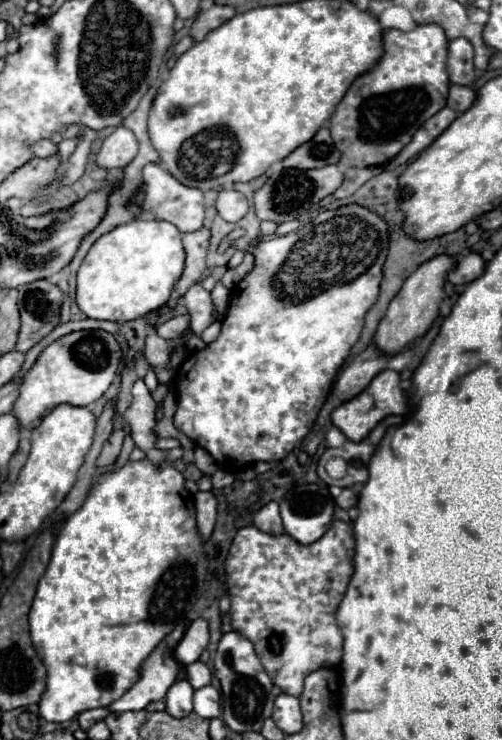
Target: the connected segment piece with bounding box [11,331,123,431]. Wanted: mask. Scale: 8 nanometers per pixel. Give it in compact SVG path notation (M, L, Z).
M75 331L47 345L33 367L21 377L19 395L11 409L11 413L17 417L19 431L35 429L43 415L47 415L59 403L85 407L97 401L119 373L121 361L123 351L115 337L107 331Z

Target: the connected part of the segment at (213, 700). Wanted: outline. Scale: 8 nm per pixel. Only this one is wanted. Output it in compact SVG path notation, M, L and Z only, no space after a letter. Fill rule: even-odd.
M207 685L199 691L195 691L193 695L193 703L195 703L195 713L199 717L205 717L205 719L213 719L213 717L219 717L221 715L221 705L219 705L219 691L213 687L213 685Z

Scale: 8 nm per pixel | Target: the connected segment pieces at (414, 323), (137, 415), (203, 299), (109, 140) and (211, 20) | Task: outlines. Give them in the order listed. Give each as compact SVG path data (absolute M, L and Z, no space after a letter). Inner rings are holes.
M437 255L435 259L423 263L411 277L407 277L401 291L389 303L387 315L381 319L379 329L377 329L375 337L373 337L373 343L383 353L387 353L387 355L399 353L413 339L421 337L425 333L425 327L429 327L435 321L435 317L439 313L439 303L443 301L443 285L445 285L447 275L451 273L451 267L455 267L455 257Z
M137 377L131 387L131 403L123 413L123 419L131 427L131 437L137 447L141 447L147 453L147 459L153 463L161 463L165 451L155 449L157 435L153 433L155 427L155 409L157 403L151 397L151 391L145 385L143 377Z
M195 283L183 295L183 303L185 303L189 319L191 319L191 329L197 335L201 335L203 329L211 325L211 315L213 315L211 293L207 293L199 283Z
M119 125L109 137L103 139L103 145L97 153L97 165L105 169L123 169L137 155L137 139L135 133L123 125Z
M213 5L207 11L201 11L195 19L195 37L193 39L203 41L209 31L217 29L225 21L229 21L233 15L235 15L235 9L227 7L227 5Z

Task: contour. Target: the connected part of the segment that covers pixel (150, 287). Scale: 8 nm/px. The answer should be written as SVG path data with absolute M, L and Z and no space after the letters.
M133 219L129 223L117 225L109 233L101 235L89 249L83 265L77 271L77 305L91 319L105 321L133 321L157 311L171 297L171 291L185 269L185 249L181 243L181 231L163 219Z

